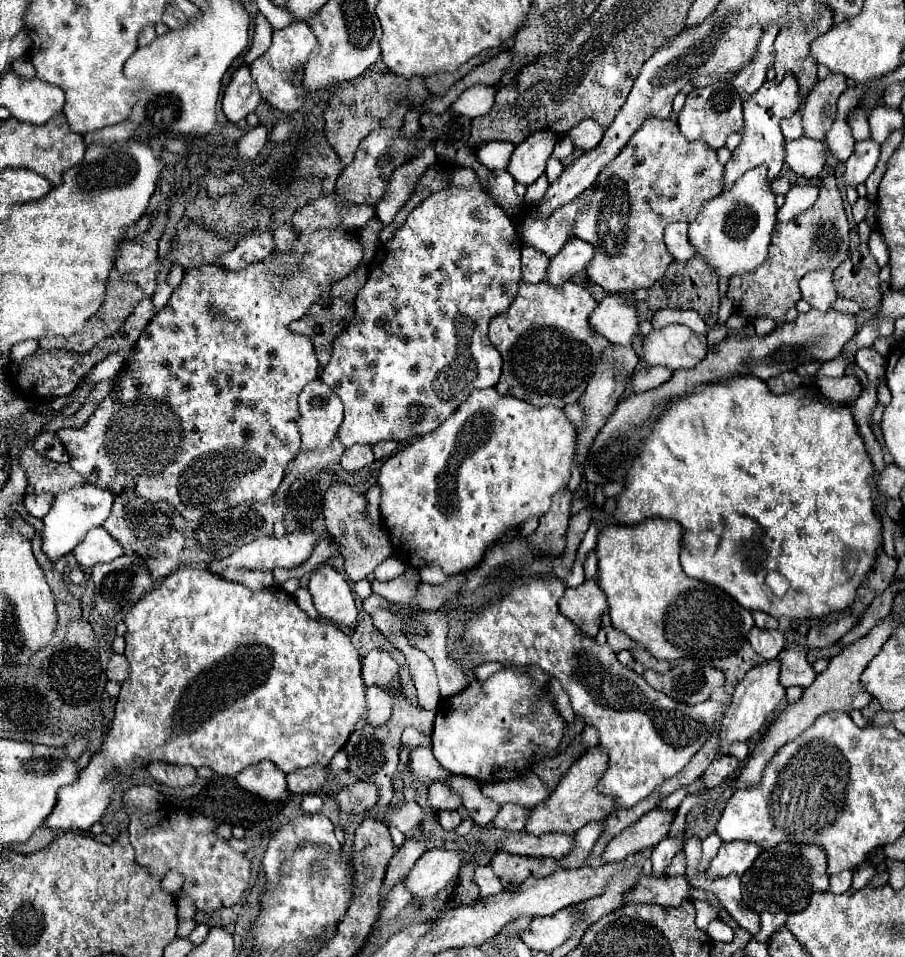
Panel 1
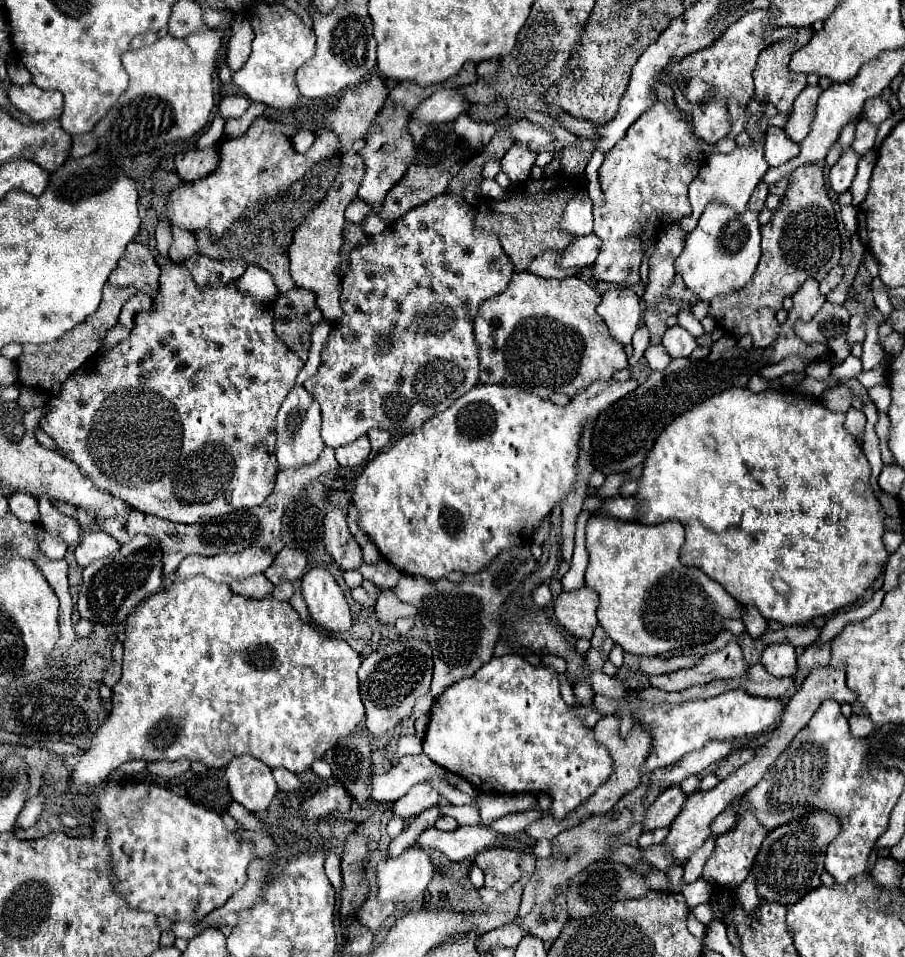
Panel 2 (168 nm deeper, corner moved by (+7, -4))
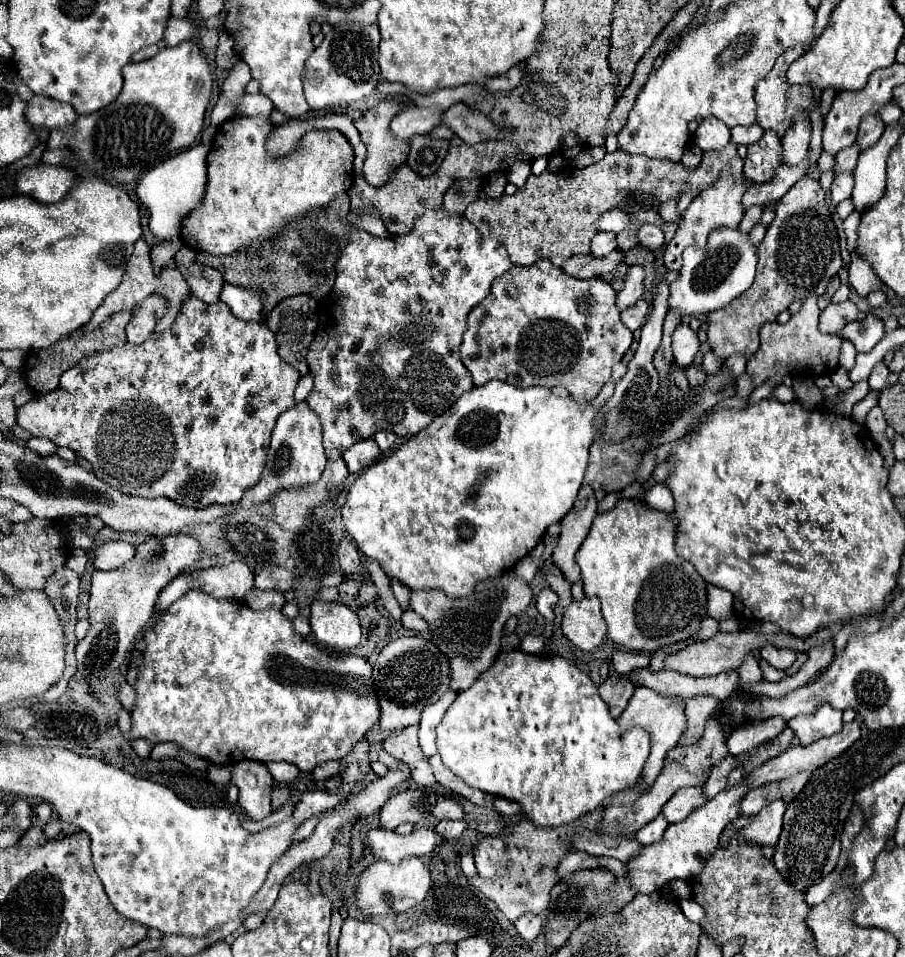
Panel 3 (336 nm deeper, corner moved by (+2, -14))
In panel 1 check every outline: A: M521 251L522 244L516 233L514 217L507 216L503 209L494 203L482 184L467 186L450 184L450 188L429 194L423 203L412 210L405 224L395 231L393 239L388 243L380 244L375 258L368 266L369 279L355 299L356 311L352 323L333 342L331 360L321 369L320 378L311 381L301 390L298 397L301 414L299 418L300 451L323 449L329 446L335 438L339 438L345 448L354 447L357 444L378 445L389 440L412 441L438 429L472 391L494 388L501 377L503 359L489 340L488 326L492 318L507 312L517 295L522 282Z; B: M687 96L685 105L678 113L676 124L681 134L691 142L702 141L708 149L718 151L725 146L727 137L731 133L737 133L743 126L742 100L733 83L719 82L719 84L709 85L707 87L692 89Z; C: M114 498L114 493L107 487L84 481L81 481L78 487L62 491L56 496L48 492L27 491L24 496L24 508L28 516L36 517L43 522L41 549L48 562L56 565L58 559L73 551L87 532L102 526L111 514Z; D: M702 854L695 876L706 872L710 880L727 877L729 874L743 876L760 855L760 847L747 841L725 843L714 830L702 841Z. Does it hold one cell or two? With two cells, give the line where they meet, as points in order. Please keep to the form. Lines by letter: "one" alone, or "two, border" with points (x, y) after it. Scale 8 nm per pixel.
A: two, border (319, 379), (338, 396), (343, 405), (343, 418), (338, 425), (337, 437)
B: one
C: two, border (55, 496), (49, 508), (42, 520)
D: two, border (724, 842), (710, 861), (706, 872)

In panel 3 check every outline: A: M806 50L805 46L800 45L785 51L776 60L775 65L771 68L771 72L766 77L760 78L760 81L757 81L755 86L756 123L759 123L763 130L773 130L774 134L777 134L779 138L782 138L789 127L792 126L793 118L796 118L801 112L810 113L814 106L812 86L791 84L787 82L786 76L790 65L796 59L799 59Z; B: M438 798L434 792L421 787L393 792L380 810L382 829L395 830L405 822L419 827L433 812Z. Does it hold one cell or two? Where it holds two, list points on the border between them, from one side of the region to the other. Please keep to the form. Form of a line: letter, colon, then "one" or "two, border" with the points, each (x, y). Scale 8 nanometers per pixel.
A: one
B: one

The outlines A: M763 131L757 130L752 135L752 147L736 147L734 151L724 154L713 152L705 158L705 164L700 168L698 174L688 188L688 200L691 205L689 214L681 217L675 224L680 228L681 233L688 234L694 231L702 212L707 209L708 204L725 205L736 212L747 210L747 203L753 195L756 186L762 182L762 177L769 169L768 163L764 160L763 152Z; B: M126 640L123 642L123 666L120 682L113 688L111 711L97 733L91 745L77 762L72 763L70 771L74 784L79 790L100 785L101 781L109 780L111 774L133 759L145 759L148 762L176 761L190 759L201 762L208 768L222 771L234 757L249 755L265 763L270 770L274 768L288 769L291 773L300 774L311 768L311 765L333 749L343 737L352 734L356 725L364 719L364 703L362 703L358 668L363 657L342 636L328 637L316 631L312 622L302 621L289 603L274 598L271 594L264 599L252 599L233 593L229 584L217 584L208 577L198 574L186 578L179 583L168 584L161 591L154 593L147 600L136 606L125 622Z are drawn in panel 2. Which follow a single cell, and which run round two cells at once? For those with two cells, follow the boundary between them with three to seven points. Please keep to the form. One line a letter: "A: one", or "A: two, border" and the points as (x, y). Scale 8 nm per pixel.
A: one
B: one

